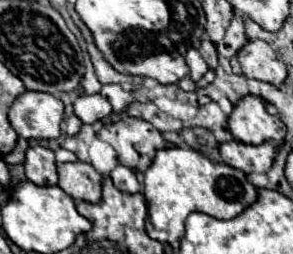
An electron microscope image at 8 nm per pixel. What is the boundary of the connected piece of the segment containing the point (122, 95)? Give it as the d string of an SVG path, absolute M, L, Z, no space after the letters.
M115 83L103 85L101 95L107 97L107 101L111 103L111 107L113 107L115 113L123 113L125 107L129 107L129 103L133 103L133 93L125 91L121 85L115 85Z

